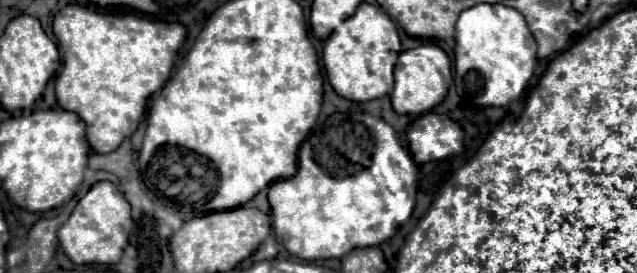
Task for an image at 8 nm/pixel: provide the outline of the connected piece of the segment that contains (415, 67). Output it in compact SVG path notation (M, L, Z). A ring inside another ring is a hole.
M424 44L412 50L404 50L398 56L398 62L394 66L394 92L392 92L392 106L398 114L410 114L418 116L422 112L432 110L438 106L448 92L452 81L451 61L446 52L434 44Z

